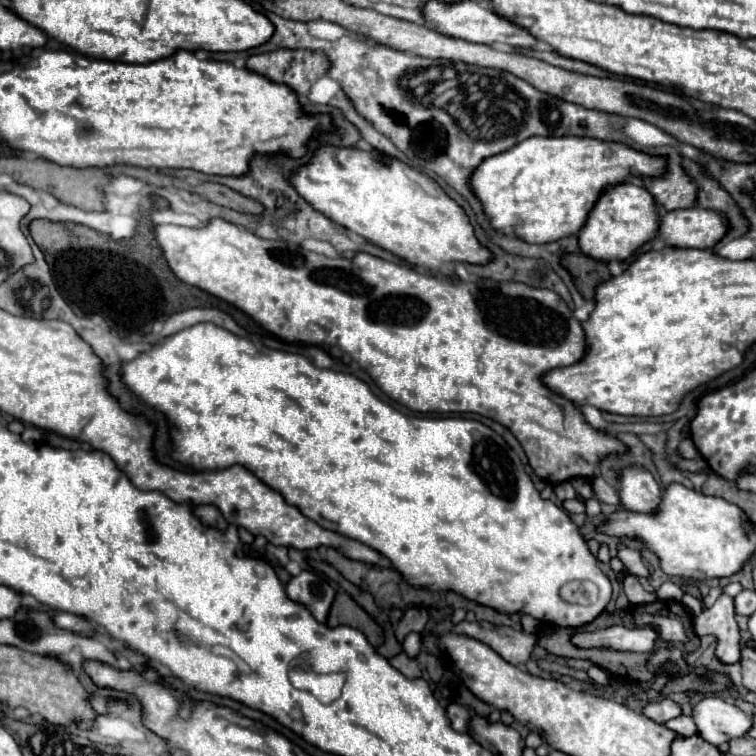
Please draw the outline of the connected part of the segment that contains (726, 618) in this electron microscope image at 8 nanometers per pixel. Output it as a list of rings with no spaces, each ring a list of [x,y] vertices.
[[[719,595],[711,609],[701,611],[693,619],[693,629],[699,637],[709,634],[717,637],[715,657],[721,663],[733,665],[741,661],[741,631],[735,621],[731,597]]]

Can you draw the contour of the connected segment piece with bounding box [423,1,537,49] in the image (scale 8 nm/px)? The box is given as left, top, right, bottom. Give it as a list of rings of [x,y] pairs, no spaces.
[[[429,1],[423,9],[427,21],[435,21],[441,29],[441,33],[449,37],[459,37],[473,43],[509,43],[513,47],[535,47],[537,39],[519,25],[513,25],[513,21],[501,17],[488,2],[461,1],[461,3],[443,3],[443,1]]]

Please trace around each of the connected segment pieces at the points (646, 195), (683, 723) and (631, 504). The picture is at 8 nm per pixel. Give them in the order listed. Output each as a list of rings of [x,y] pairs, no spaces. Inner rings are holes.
[[[621,183],[613,189],[607,189],[593,211],[589,213],[587,223],[579,231],[579,247],[585,255],[597,261],[625,261],[631,257],[641,245],[657,237],[661,225],[661,215],[657,211],[657,203],[653,195],[635,183]]]
[[[679,715],[679,717],[671,719],[671,721],[667,721],[667,723],[665,723],[665,727],[673,729],[673,731],[677,731],[677,733],[685,735],[685,737],[691,737],[691,735],[695,735],[695,733],[697,733],[697,727],[695,727],[693,717],[687,717],[687,715]]]
[[[631,467],[621,471],[621,485],[617,489],[625,509],[633,513],[659,513],[661,505],[661,487],[653,475],[641,467]]]

